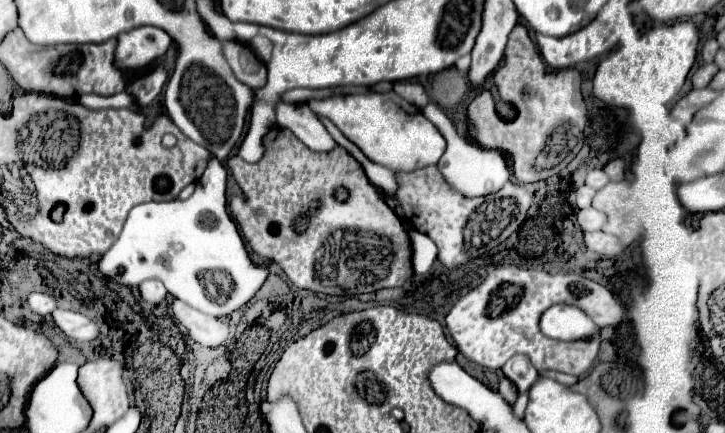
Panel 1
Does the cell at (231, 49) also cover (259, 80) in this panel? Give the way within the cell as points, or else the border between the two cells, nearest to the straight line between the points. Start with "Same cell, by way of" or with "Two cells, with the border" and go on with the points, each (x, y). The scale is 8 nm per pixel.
Same cell, by way of (241, 73)

